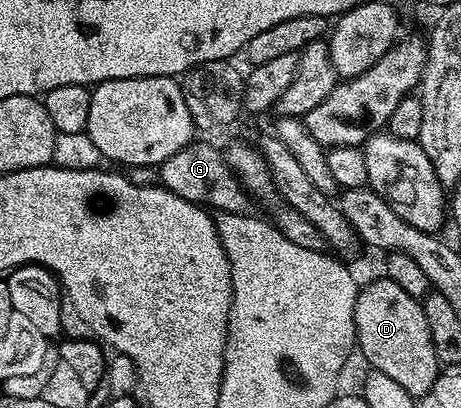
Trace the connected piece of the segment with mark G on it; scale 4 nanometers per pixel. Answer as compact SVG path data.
M191 140L190 144L180 147L176 155L164 159L160 166L160 181L176 195L189 201L197 201L203 207L221 213L245 213L251 207L251 194L238 180L233 169L226 161L226 154L220 148L206 141Z

